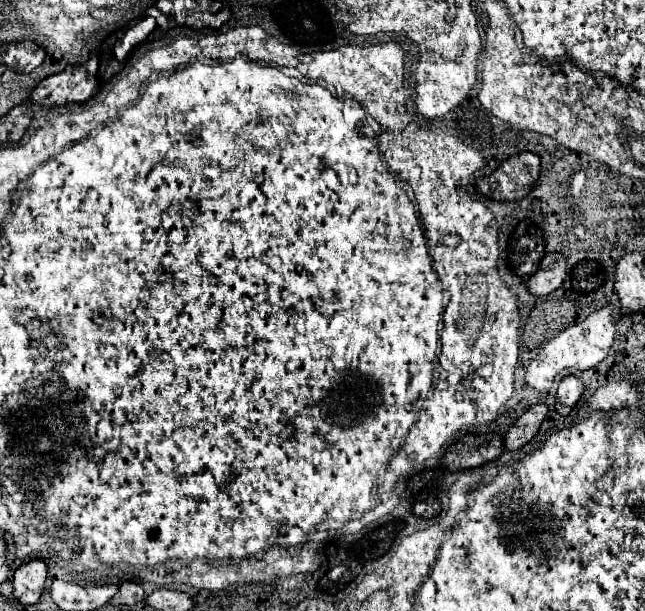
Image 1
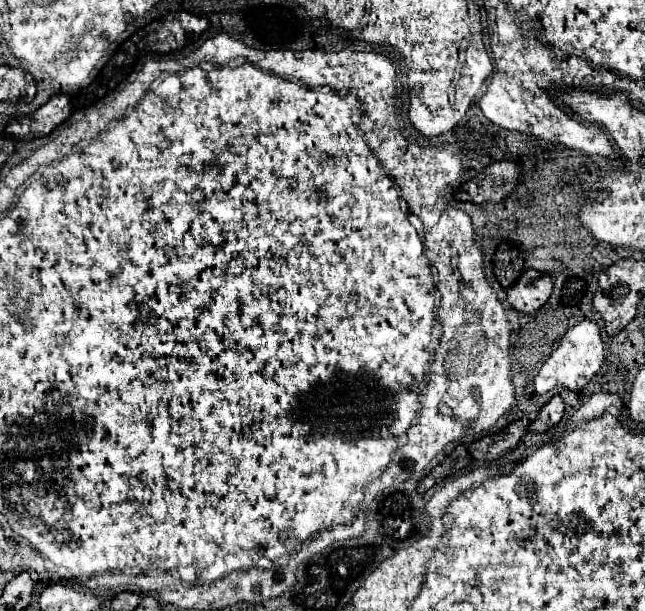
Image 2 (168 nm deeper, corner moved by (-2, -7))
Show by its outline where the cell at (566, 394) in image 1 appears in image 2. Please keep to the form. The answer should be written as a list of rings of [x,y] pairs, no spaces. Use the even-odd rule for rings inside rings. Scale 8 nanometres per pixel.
[[[556,394],[552,396],[552,400],[540,410],[540,414],[536,416],[536,420],[530,424],[532,432],[546,432],[550,428],[554,428],[564,416],[564,400]]]

